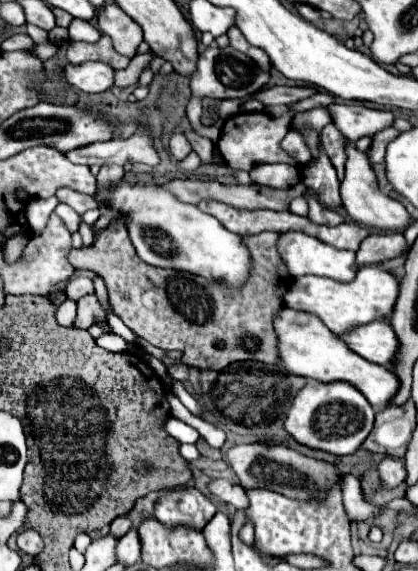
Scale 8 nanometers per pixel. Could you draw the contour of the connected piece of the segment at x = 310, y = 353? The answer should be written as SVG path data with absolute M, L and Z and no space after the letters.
M282 307L274 317L274 331L278 337L278 359L288 375L310 377L322 383L346 381L362 391L374 409L388 407L388 401L396 395L400 385L398 377L390 369L374 365L350 351L348 345L342 343L330 329L326 329L316 315Z

